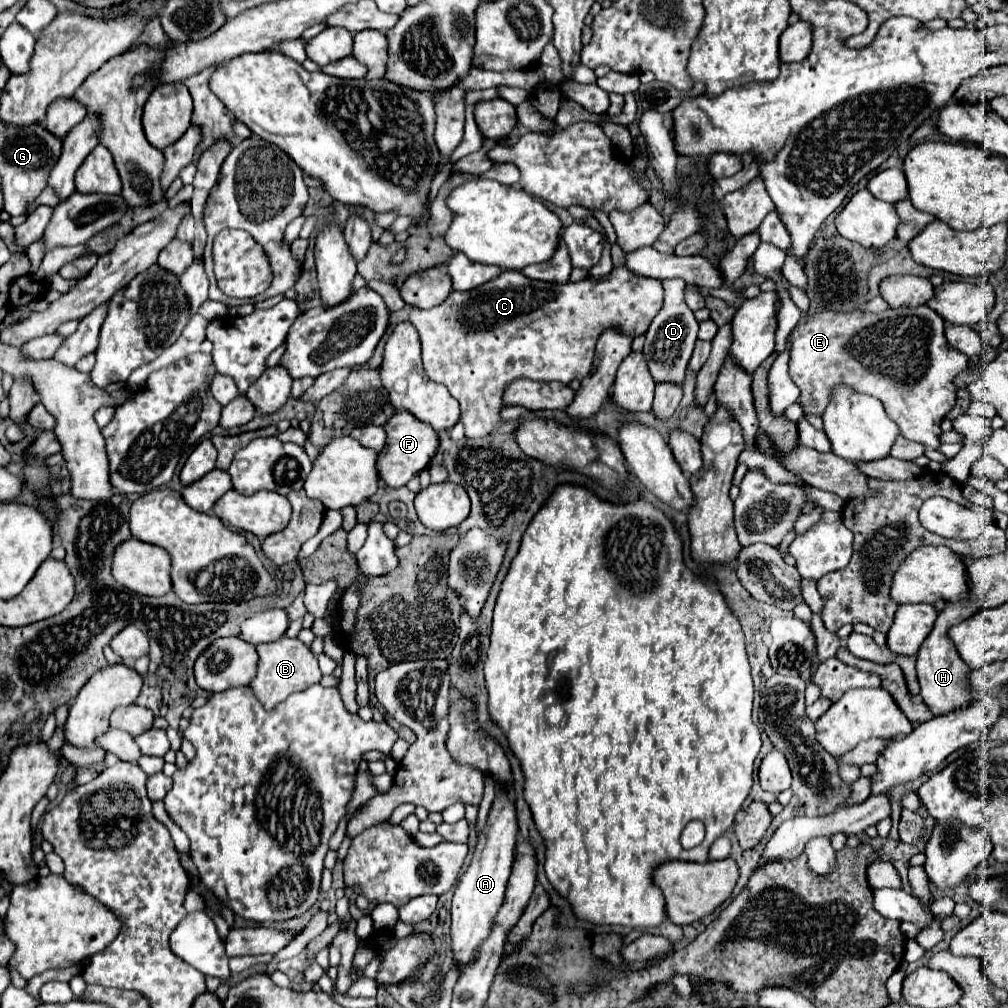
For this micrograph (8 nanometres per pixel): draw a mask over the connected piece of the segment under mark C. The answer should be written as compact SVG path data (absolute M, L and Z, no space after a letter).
M616 269L602 279L582 279L578 283L568 281L564 285L534 281L522 273L500 273L496 279L476 289L452 291L444 303L432 309L412 309L410 323L420 333L426 375L434 383L446 385L452 397L458 399L462 409L460 421L466 427L466 437L484 439L496 433L506 421L500 415L500 411L506 407L502 395L512 381L582 381L592 369L598 337L606 329L616 329L632 339L644 335L650 321L662 309L662 297L664 289L658 279L616 279Z

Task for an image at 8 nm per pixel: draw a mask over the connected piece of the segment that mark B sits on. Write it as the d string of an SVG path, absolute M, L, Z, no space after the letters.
M282 637L280 641L274 643L262 643L256 645L258 651L258 673L254 677L254 681L250 683L254 695L258 697L258 701L266 707L272 709L276 703L284 701L290 693L308 689L310 685L318 683L322 673L318 669L318 659L316 655L310 651L310 647L306 647L302 641L298 639L288 639Z

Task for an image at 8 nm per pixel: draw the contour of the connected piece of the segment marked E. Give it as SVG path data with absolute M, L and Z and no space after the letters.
M926 305L882 313L820 311L806 315L788 337L790 375L800 387L796 403L802 405L804 415L822 415L834 389L846 385L880 399L906 439L938 449L940 423L956 405L954 379L970 365L966 355L950 349L944 329L942 317Z

